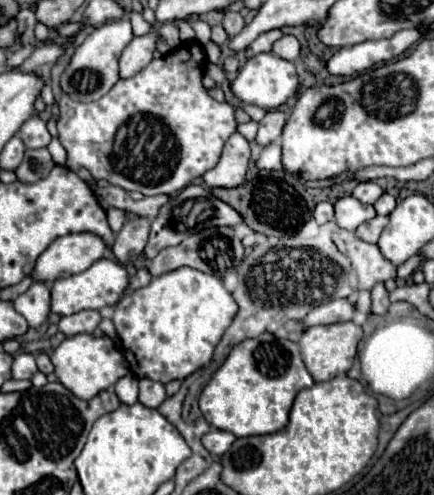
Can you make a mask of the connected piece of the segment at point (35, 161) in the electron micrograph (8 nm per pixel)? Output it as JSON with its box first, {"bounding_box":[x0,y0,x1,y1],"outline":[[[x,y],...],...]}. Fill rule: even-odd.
{"bounding_box":[16,148,54,184],"outline":[[[36,148],[36,150],[26,150],[22,164],[16,170],[16,176],[22,184],[32,184],[38,182],[42,178],[46,178],[46,174],[50,174],[50,170],[54,168],[54,160],[50,158],[50,152],[46,148]]]}

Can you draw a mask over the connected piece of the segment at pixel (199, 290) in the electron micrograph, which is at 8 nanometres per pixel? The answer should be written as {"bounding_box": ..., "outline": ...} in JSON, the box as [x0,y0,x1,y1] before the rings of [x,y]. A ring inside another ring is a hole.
{"bounding_box":[112,266,238,384],"outline":[[[184,266],[122,298],[112,322],[122,340],[130,372],[136,378],[168,384],[170,380],[184,380],[212,360],[212,352],[236,310],[238,306],[220,278]]]}

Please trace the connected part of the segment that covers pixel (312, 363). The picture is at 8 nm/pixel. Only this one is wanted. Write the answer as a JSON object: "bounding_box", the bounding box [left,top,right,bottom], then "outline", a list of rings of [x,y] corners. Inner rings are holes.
{"bounding_box":[298,322,362,382],"outline":[[[354,322],[312,326],[304,330],[298,346],[302,350],[302,360],[306,364],[306,370],[310,370],[316,382],[332,380],[336,376],[346,376],[346,372],[352,368],[352,362],[356,358],[356,348],[358,348],[360,338],[362,338],[362,328]]]}

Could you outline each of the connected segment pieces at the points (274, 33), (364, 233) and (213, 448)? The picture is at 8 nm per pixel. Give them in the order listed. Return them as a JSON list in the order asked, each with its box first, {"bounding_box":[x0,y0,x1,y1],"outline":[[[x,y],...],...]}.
[{"bounding_box":[246,30,284,58],"outline":[[[268,30],[266,34],[260,34],[260,36],[246,48],[246,56],[252,58],[252,56],[256,56],[256,54],[270,52],[272,46],[274,46],[274,42],[276,42],[278,38],[282,38],[282,36],[284,36],[282,30]]]},{"bounding_box":[356,216,388,244],"outline":[[[376,216],[370,222],[364,222],[362,226],[358,226],[356,236],[362,238],[364,242],[376,244],[378,238],[380,238],[380,234],[382,234],[382,230],[386,228],[386,222],[388,222],[388,216]]]},{"bounding_box":[202,428,236,456],"outline":[[[210,428],[210,432],[206,432],[206,434],[202,436],[204,448],[206,448],[208,452],[212,452],[212,454],[218,454],[218,456],[222,456],[222,454],[230,448],[230,444],[232,444],[234,440],[236,440],[234,434],[224,432],[224,430],[218,430],[218,428]]]}]

